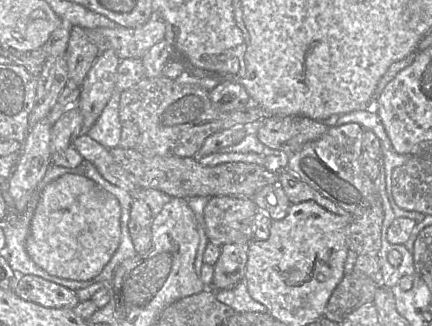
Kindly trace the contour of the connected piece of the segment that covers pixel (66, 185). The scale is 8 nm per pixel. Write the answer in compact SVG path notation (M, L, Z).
M65 174L49 183L30 222L25 250L34 263L48 274L86 281L97 276L119 246L121 207L115 196L93 180Z

